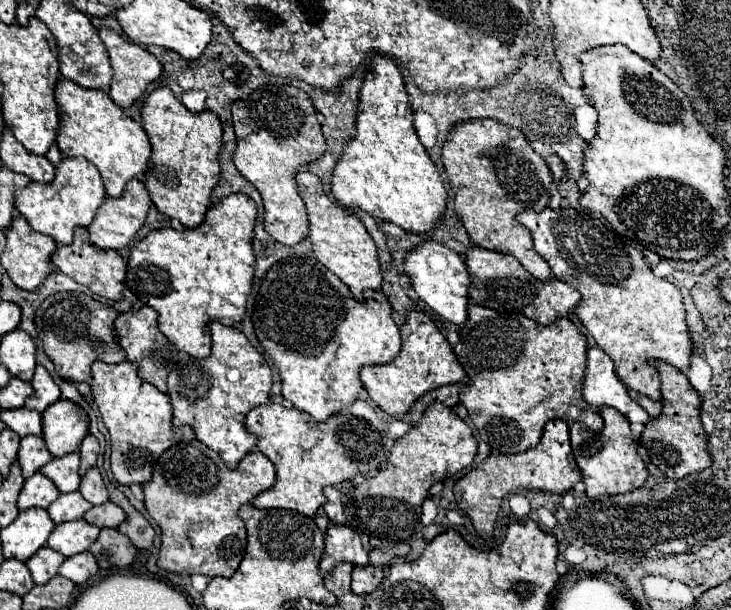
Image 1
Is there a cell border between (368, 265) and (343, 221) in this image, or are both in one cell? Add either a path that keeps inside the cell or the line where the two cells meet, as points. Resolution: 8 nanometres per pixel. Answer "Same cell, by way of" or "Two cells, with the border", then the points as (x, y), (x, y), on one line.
Same cell, by way of (362, 256), (356, 242), (343, 231)

